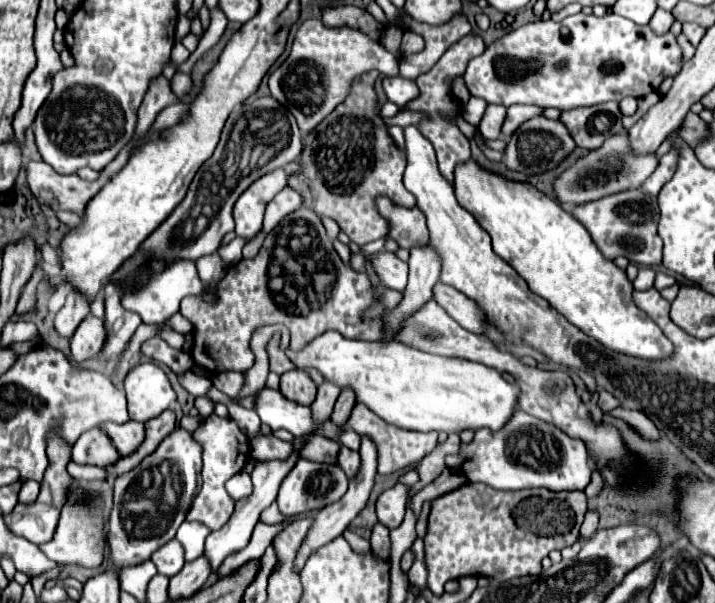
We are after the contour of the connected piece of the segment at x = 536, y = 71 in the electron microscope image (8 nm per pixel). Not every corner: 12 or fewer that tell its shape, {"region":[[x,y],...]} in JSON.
{"region":[[613,12],[525,24],[467,64],[489,104],[657,92],[683,50]]}

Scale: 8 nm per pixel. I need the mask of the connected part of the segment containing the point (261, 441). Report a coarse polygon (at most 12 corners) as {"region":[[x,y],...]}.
{"region":[[275,436],[251,442],[257,462],[287,460],[295,452],[291,442]]}

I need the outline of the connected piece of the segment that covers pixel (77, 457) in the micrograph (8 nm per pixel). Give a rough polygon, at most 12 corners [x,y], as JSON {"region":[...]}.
{"region":[[97,428],[73,444],[73,462],[107,466],[119,452]]}

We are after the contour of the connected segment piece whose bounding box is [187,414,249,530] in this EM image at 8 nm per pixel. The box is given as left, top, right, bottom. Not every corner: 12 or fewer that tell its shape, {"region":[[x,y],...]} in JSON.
{"region":[[217,414],[193,432],[203,486],[187,512],[219,530],[235,500],[225,482],[249,458],[249,438]]}

